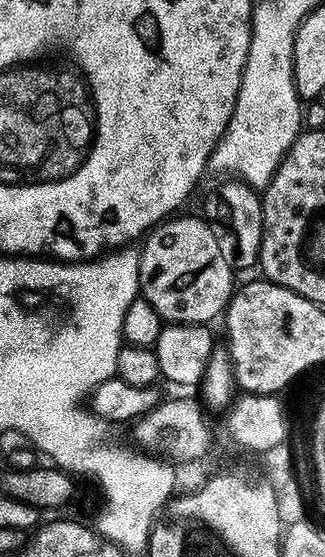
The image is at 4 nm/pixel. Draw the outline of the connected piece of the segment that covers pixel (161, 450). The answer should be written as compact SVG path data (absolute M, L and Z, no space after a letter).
M172 399L161 402L149 415L142 415L131 428L135 446L143 454L162 459L169 464L196 463L212 451L212 427L208 424L209 412L195 399Z

